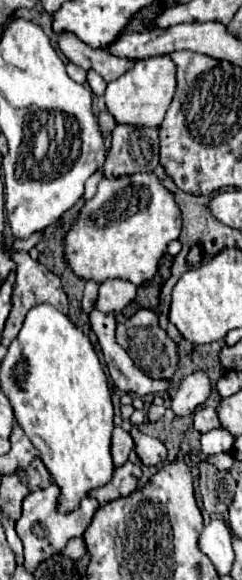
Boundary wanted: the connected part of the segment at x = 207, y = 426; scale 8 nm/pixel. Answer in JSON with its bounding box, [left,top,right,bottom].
[195,407,221,433]

